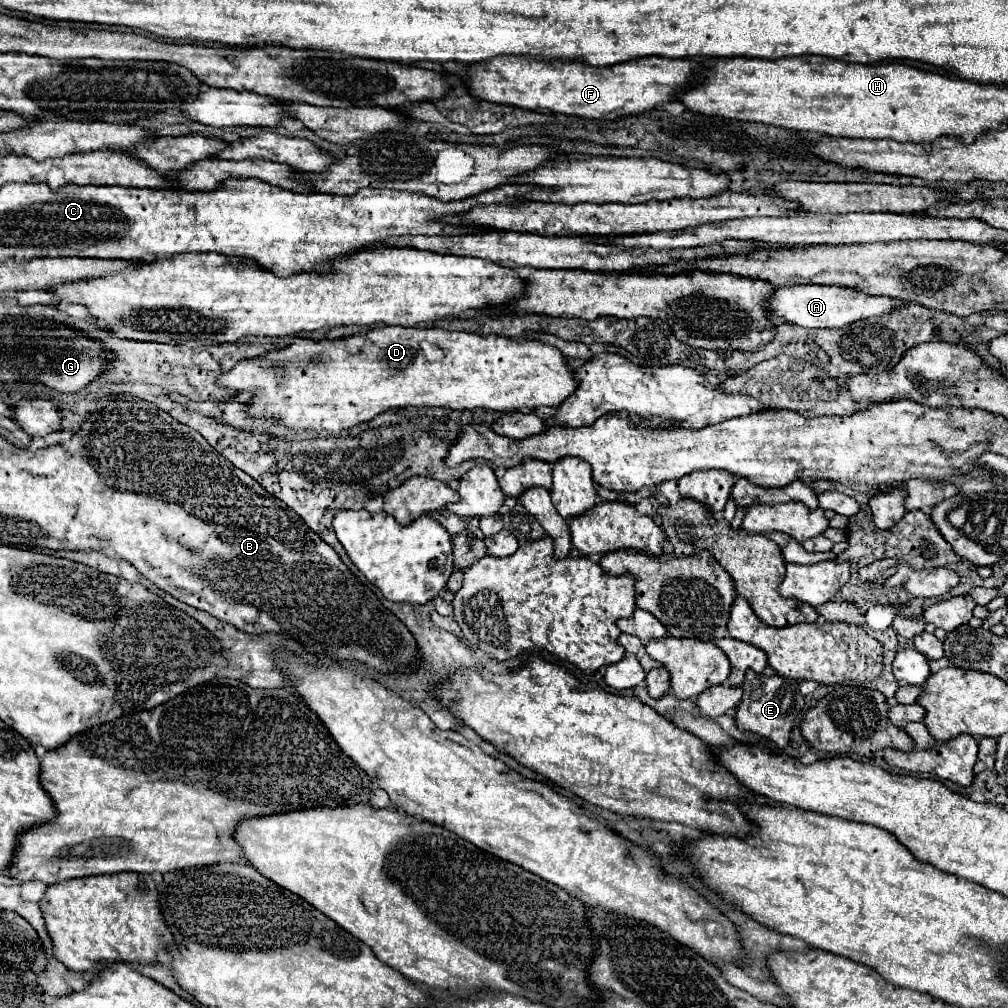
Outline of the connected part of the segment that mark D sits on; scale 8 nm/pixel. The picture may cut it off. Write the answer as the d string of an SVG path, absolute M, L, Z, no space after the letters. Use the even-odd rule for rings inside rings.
M379 327L339 341L295 339L287 349L239 361L235 369L219 379L219 383L239 393L253 391L255 397L249 403L249 413L259 419L269 417L295 431L327 431L339 435L353 425L371 421L379 413L407 405L449 407L459 411L479 407L495 411L519 411L539 405L557 407L577 389L579 381L563 353L541 341L517 341L503 335L485 337L437 327Z

